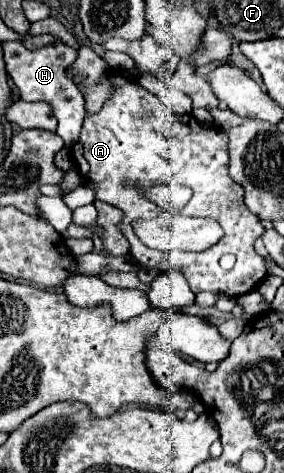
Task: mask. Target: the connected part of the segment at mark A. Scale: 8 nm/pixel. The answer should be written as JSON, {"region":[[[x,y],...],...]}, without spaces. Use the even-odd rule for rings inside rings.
{"region":[[[114,69],[108,75],[108,81],[112,83],[112,93],[98,113],[88,113],[84,117],[80,139],[72,145],[72,155],[80,175],[96,183],[96,199],[112,203],[124,211],[122,229],[130,241],[130,255],[142,267],[178,267],[188,279],[192,293],[218,291],[236,297],[252,291],[266,277],[264,259],[252,247],[264,233],[264,227],[260,225],[260,219],[246,209],[244,189],[228,175],[228,137],[222,129],[200,125],[192,115],[174,115],[170,109],[162,107],[156,95],[140,87],[138,79],[126,75],[122,69]],[[156,183],[190,185],[194,191],[194,203],[186,205],[186,215],[218,221],[224,229],[224,237],[206,251],[182,253],[182,265],[170,265],[168,253],[146,247],[136,237],[132,221],[158,217],[162,209],[144,199],[132,185],[150,187]],[[224,253],[236,255],[232,271],[224,271],[218,265],[218,259]]]}

